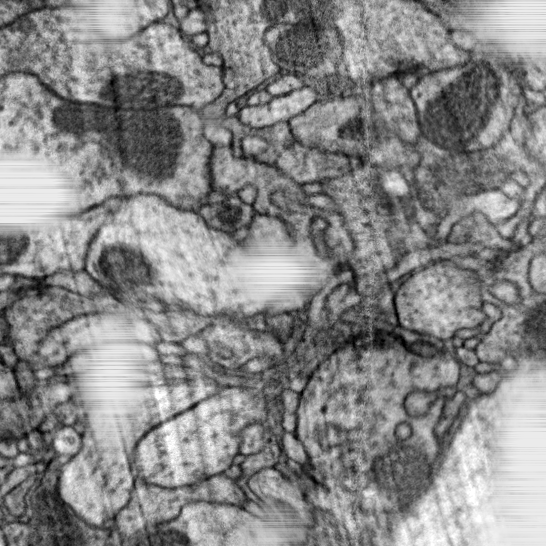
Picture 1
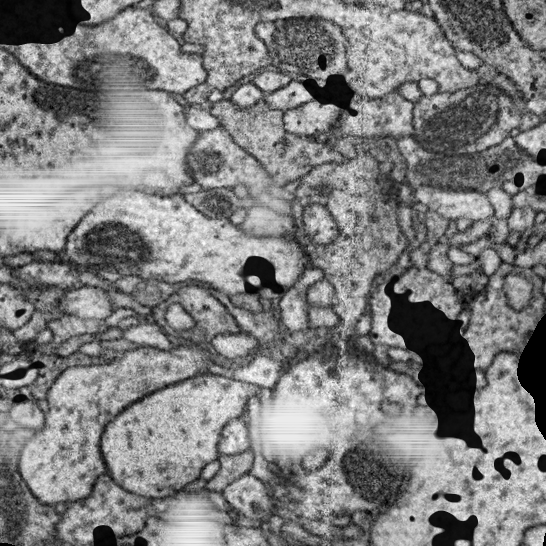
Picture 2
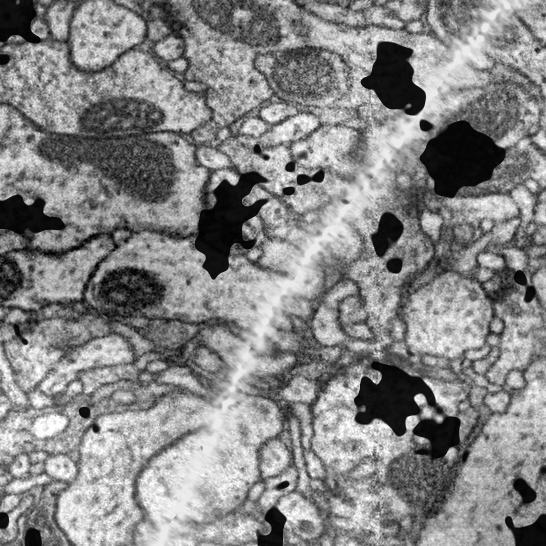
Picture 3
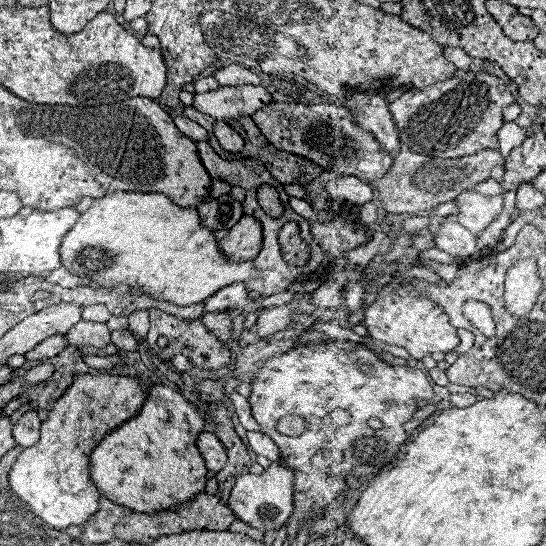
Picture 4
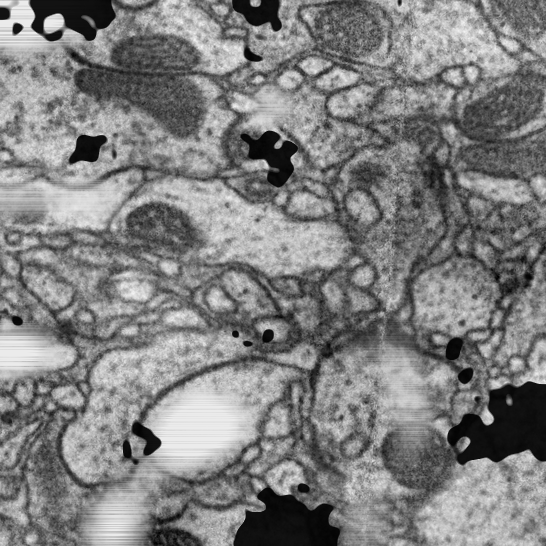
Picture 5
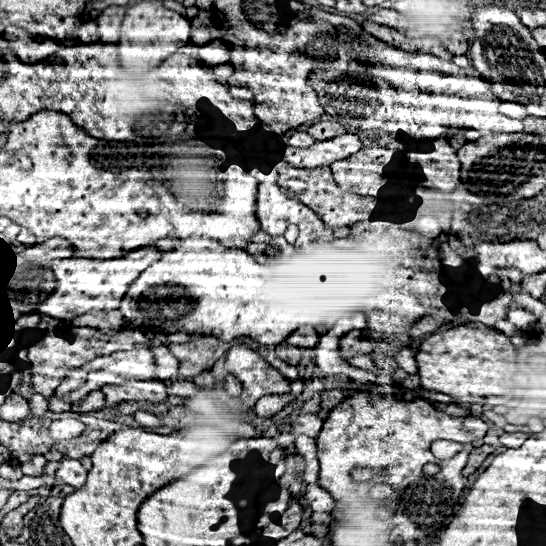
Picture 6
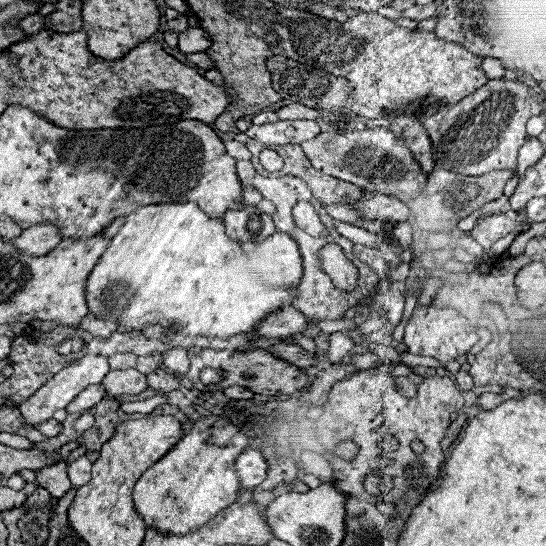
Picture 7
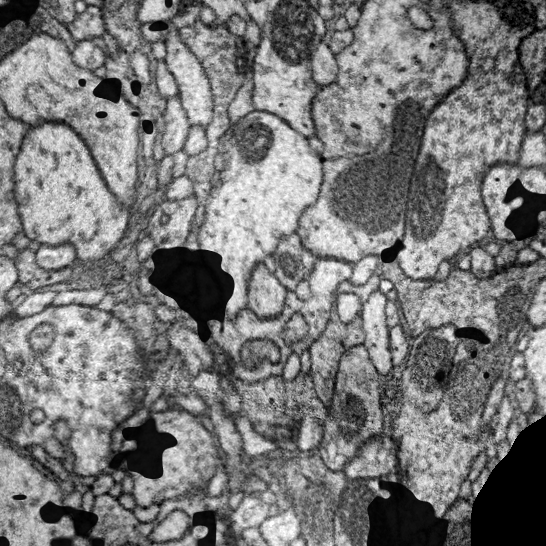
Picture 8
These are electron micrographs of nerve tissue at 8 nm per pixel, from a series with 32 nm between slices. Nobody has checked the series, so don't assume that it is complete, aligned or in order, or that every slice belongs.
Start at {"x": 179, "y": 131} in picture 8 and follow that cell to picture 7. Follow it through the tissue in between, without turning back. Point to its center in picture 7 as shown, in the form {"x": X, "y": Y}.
{"x": 131, "y": 382}

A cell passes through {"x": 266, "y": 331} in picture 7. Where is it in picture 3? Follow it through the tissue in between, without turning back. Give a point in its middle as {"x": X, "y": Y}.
{"x": 301, "y": 308}

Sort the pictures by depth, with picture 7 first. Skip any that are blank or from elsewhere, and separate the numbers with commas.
7, 4, 8, 1, 6, 3, 2, 5

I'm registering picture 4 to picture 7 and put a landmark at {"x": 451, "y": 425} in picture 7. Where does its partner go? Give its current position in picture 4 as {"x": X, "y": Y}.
{"x": 417, "y": 412}

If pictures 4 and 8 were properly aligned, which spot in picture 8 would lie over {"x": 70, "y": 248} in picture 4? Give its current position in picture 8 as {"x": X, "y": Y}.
{"x": 269, "y": 120}

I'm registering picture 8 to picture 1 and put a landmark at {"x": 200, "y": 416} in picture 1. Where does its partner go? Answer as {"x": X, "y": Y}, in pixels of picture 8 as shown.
{"x": 96, "y": 198}

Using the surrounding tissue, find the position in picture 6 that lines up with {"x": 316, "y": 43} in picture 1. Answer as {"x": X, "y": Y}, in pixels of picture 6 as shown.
{"x": 367, "y": 95}

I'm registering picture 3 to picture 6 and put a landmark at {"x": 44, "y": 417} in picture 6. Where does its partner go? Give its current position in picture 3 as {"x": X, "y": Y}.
{"x": 27, "y": 417}

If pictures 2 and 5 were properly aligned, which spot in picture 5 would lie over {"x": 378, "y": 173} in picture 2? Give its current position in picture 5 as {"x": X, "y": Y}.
{"x": 421, "y": 158}

